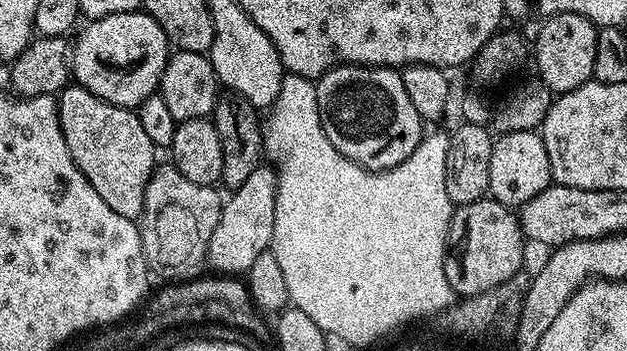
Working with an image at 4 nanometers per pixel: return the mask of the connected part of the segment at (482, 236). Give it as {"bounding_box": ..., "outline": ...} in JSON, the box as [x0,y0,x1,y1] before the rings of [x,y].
{"bounding_box":[445,196,525,300],"outline":[[[484,196],[473,204],[454,207],[451,223],[447,225],[447,251],[445,252],[445,276],[456,295],[474,300],[486,290],[495,290],[503,282],[508,282],[523,267],[523,245],[525,239],[519,223],[518,213],[512,207],[501,204],[496,198]]]}

